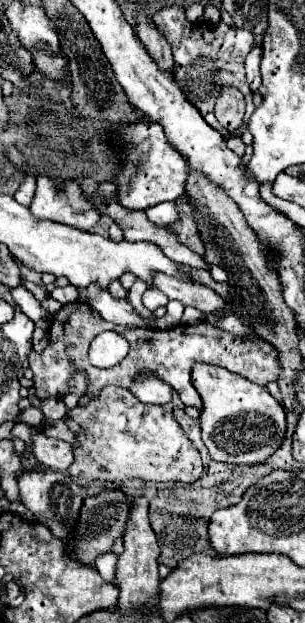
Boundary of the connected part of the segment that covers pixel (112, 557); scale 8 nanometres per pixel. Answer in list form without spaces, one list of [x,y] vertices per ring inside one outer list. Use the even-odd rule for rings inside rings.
[[[108,552],[104,554],[98,562],[96,562],[96,570],[100,572],[100,576],[104,580],[108,580],[110,584],[116,584],[116,562],[118,562],[118,556],[114,552]]]

